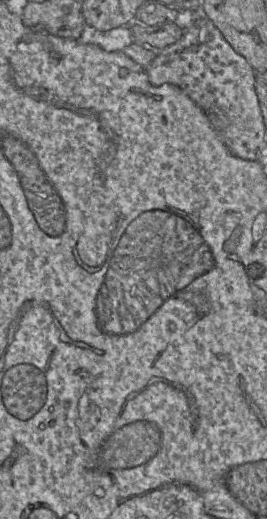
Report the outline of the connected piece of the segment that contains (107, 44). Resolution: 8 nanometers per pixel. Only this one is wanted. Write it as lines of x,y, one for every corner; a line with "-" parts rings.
131,23
107,31
100,31
86,25
76,40
82,44
97,45
108,52
122,51
133,43

